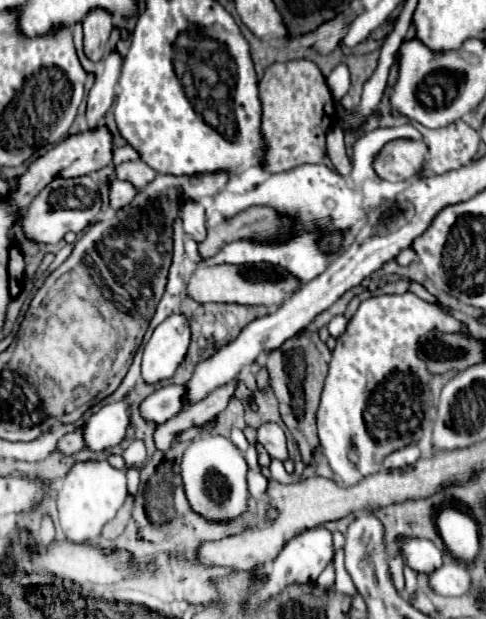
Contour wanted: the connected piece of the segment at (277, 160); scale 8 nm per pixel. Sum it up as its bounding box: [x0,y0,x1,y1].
[259,59,335,173]

